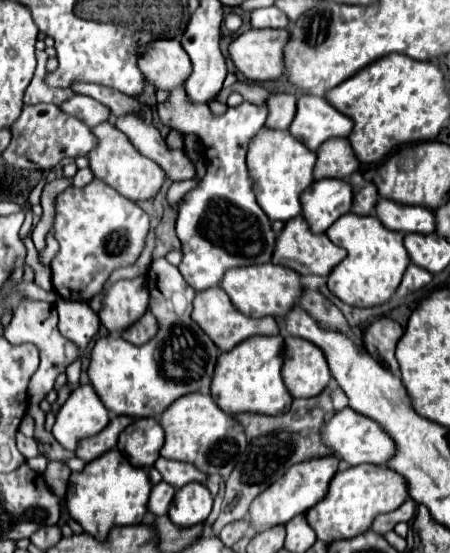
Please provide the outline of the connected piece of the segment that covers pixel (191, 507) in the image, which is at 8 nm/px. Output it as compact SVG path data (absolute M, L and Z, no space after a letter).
M190 482L178 490L174 502L170 506L170 520L176 526L188 528L194 524L202 524L212 510L212 494L204 484Z

